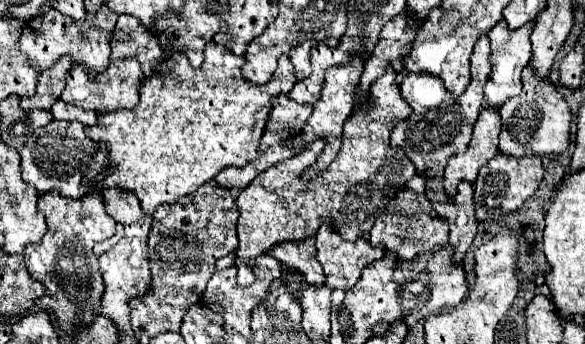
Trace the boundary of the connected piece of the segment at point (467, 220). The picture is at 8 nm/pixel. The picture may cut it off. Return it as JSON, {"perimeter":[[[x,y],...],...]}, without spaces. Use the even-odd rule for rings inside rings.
{"perimeter":[[[428,178],[426,180],[426,196],[436,210],[438,218],[442,218],[450,228],[450,248],[452,248],[452,262],[460,264],[466,256],[468,246],[476,236],[476,216],[472,206],[472,184],[460,182],[456,198],[448,198],[444,194],[442,178]]]}

